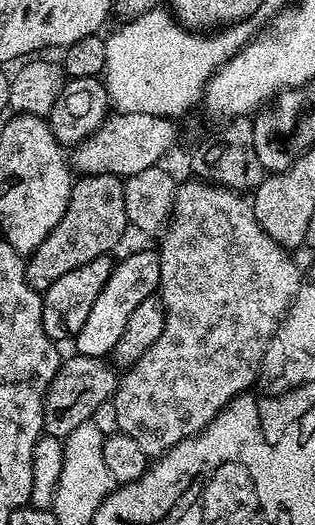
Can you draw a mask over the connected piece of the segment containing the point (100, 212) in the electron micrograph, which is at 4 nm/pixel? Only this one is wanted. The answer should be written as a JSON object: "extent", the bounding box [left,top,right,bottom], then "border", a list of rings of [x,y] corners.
{"extent":[26,174,128,294],"border":[[[112,174],[79,175],[70,189],[64,218],[56,222],[52,234],[40,242],[38,249],[29,253],[26,281],[41,294],[56,282],[56,278],[68,274],[68,270],[76,270],[76,266],[84,266],[84,262],[92,262],[97,256],[113,253],[125,232],[128,232],[128,221],[122,180]]]}

